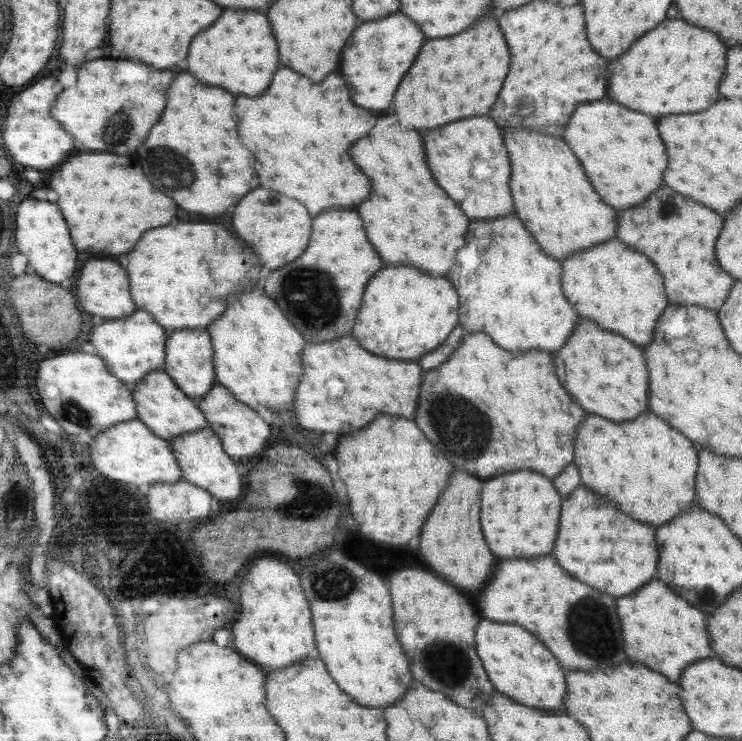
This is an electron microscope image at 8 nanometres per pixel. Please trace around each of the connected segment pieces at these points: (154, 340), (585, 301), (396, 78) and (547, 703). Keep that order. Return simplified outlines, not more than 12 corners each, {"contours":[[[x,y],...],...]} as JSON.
{"contours":[[[148,312],[104,319],[90,342],[131,387],[164,364],[166,330]],[[620,240],[561,261],[565,296],[603,329],[652,340],[669,304]],[[404,14],[364,22],[342,52],[354,104],[386,110],[422,32]],[[482,620],[478,656],[498,692],[564,709],[564,670],[528,630]]]}

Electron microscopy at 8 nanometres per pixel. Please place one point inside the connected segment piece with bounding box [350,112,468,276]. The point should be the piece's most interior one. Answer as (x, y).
(411, 220)

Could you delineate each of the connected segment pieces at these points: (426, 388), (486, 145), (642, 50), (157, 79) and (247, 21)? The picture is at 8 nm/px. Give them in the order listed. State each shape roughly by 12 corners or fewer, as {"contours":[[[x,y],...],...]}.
{"contours":[[[465,332],[418,424],[474,476],[558,476],[586,412],[552,352]],[[488,116],[422,136],[438,184],[470,218],[514,214]],[[664,20],[610,62],[610,98],[650,116],[718,102],[726,46]],[[94,60],[53,115],[90,150],[136,154],[174,74]],[[222,12],[194,36],[188,70],[260,96],[278,70],[268,18]]]}

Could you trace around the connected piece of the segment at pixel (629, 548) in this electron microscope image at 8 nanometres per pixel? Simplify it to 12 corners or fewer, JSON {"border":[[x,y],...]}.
{"border":[[576,488],[552,554],[612,596],[656,574],[654,528]]}

